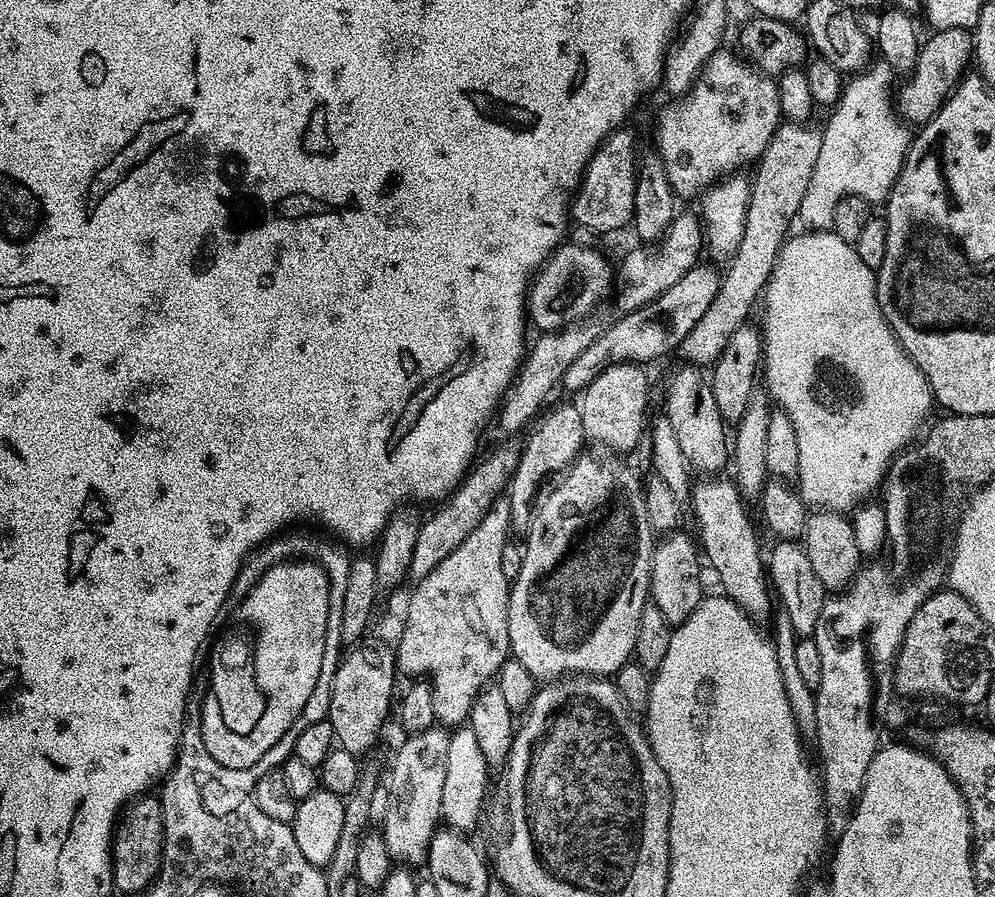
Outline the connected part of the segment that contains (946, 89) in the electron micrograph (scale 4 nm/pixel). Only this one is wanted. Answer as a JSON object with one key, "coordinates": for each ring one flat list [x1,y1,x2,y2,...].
{"coordinates":[[951,28,941,32,933,31,932,37,925,39,920,46,918,62,907,77,904,89,898,92,898,111,909,125,923,126,944,105,952,95,953,88,965,75,964,67,970,64,974,56,972,38,969,29]]}

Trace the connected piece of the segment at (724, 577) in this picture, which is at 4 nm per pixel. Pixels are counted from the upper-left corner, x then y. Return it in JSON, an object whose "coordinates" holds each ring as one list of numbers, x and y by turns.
{"coordinates":[[708,478,705,484,691,489,692,508,696,511,696,524,700,527,699,547,706,564,716,571,723,595,734,601,753,621,761,622,773,615,774,592,766,575,766,560,760,557,760,540,756,528,748,517,746,501,731,479]]}

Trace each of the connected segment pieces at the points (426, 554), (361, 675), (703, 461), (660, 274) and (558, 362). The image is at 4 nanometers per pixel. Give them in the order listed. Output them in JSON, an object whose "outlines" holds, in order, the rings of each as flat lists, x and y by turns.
{"outlines":[[[508,438,505,444,500,444,480,465,477,463,460,481,458,487,447,497,446,502,428,521,421,523,417,530,417,545,414,546,410,576,413,581,426,578,442,558,454,554,470,534,478,527,478,522,486,518,486,514,496,505,496,501,505,495,506,489,512,483,512,475,520,461,521,441]],[[376,640,366,643,349,647,337,663,326,717,336,735,335,743,357,758,364,758,381,739,384,723,390,719,391,712,388,711,394,708,392,691,398,677,395,651]],[[683,366,672,376,672,385,668,388,668,412,666,419,674,428,675,437,682,446,687,463,693,469,704,474,720,474,730,464,730,436,724,433,726,421,714,402,714,390,709,377,704,376,699,367]],[[682,211,675,217,662,240,659,241,657,252,652,246,637,246,632,248,624,256,620,268,618,264,618,292,616,304,621,313,636,311,639,308,647,308,656,301,659,296,672,286,687,271,701,263,700,251,706,248,706,231,701,217,692,212]],[[569,326,558,332,546,332,537,335,536,345,527,349,511,388,504,393,502,403,498,409,498,421,508,434,516,434,519,428,524,427,536,414,536,411,548,400,548,395,557,390,566,370,573,365,574,360,594,339,594,332,588,328]]]}

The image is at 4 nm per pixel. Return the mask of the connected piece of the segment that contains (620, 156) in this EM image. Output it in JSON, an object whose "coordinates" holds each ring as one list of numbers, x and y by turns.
{"coordinates":[[624,131,613,132,588,159,570,209,571,219,576,224,590,226,595,234,616,232,624,227,627,229,633,223,638,148,631,134]]}

